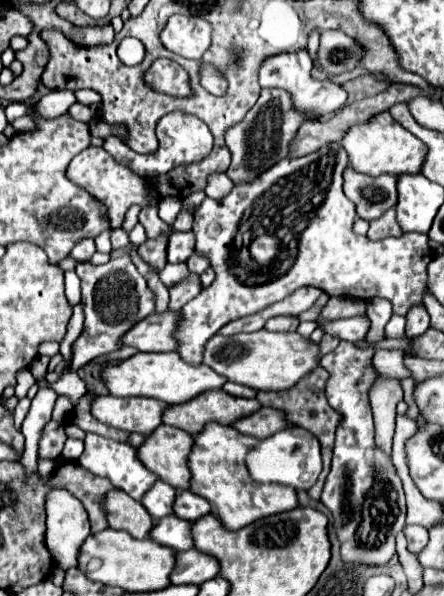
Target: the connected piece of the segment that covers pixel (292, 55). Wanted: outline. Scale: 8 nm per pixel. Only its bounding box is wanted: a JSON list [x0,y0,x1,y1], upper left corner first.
[259,48,347,118]

